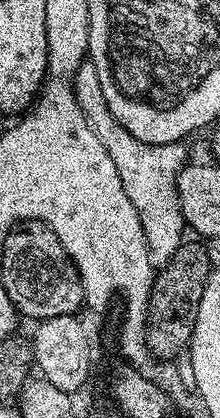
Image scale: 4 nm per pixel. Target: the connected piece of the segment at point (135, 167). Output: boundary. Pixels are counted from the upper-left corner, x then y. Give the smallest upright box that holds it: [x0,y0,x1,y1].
[75,61,187,269]

